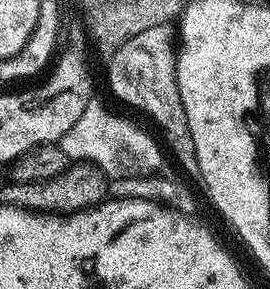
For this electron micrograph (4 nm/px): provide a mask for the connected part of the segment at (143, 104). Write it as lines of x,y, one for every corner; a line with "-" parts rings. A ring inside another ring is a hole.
169,25
149,28
132,39
126,39
112,52
108,63
108,85
113,95
124,104
150,115
164,133
177,163
194,181
201,180
195,145
188,130
179,83
175,75
176,31

